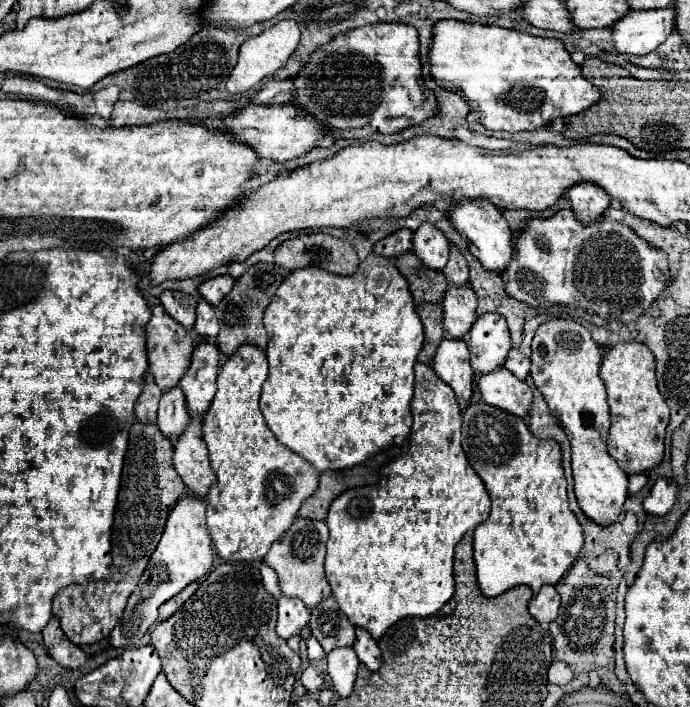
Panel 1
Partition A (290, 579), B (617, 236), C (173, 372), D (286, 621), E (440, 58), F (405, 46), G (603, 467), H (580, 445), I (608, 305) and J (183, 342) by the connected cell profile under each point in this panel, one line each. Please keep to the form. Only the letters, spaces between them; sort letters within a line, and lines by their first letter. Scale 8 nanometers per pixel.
A
B I
C J
D
E
F
G H

